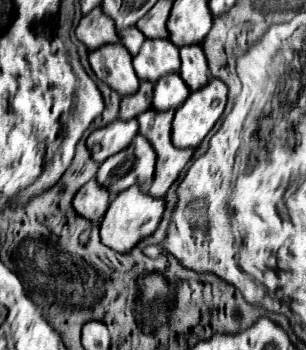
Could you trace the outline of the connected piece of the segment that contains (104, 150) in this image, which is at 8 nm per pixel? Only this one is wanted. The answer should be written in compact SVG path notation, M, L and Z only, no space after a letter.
M136 118L132 120L114 120L102 128L96 128L88 136L88 148L92 152L92 158L96 162L104 162L114 152L120 152L128 148L128 142L134 140L138 134Z

